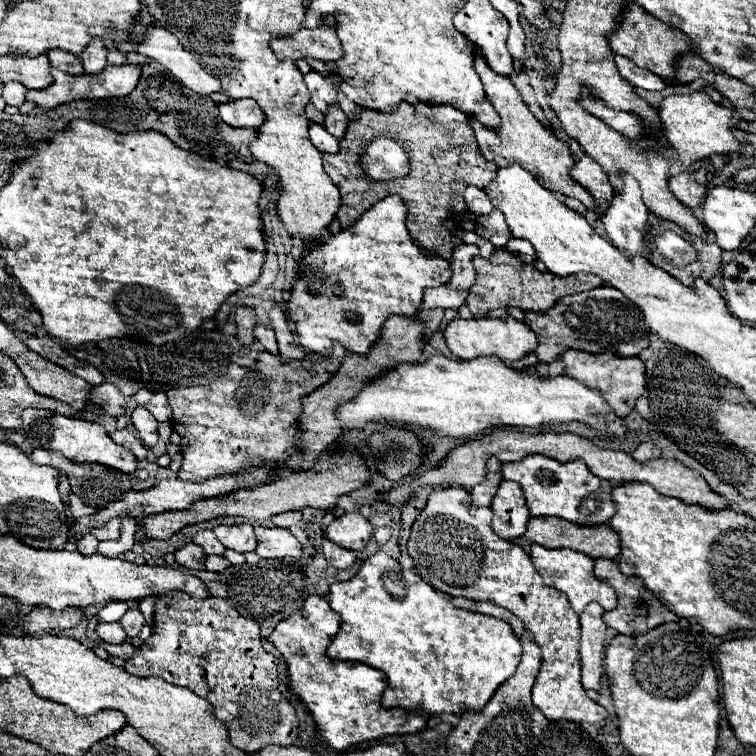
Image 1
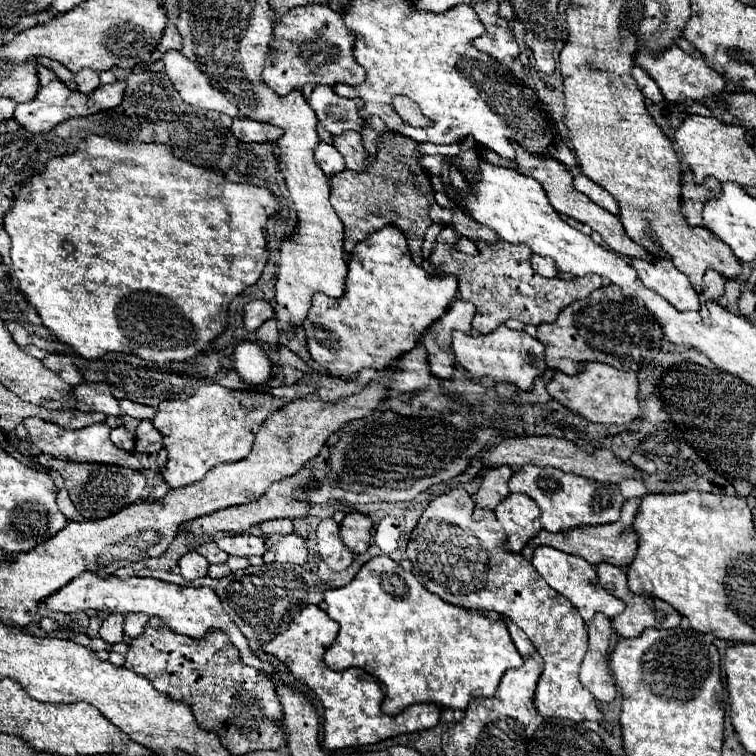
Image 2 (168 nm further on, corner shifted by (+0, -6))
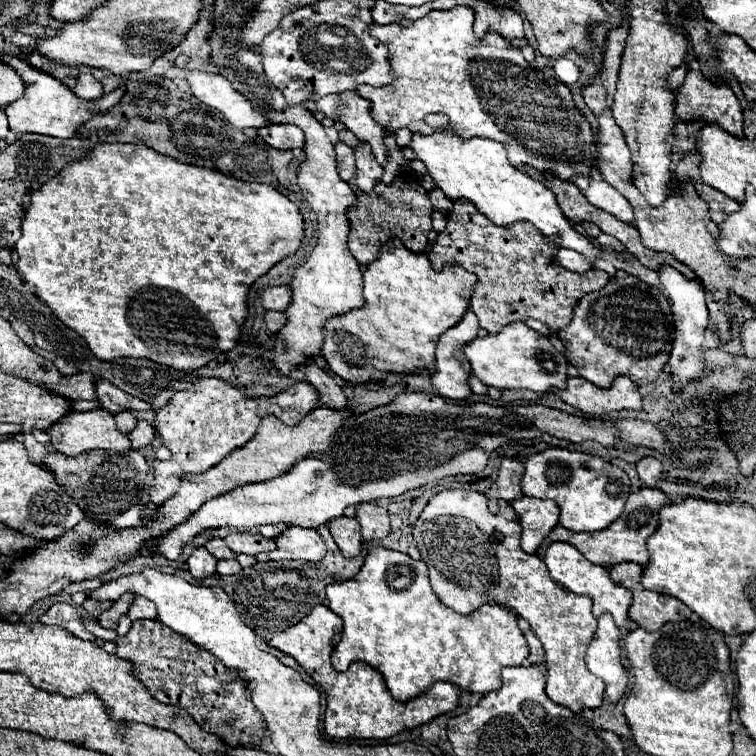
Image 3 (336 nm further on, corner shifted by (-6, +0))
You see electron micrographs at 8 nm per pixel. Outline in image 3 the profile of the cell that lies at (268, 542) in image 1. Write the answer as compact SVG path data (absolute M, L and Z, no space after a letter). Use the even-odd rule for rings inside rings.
M288 526L276 538L276 550L270 552L272 560L304 560L320 562L326 554L326 544L314 528Z

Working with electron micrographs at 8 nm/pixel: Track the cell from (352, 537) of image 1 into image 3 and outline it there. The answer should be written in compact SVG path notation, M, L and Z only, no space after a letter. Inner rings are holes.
M366 502L358 506L356 520L362 526L364 540L382 540L390 534L390 514L384 506L378 506L374 502Z

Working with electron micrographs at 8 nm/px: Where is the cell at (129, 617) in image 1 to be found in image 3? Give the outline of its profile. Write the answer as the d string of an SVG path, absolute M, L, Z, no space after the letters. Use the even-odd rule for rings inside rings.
M136 596L130 610L128 610L128 618L130 620L142 620L142 618L154 620L156 618L156 608L154 608L154 604L150 604L150 600Z

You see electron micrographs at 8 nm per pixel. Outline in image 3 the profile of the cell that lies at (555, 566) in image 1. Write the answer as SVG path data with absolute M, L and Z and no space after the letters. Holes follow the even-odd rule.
M554 542L548 546L546 554L544 554L544 562L550 570L550 576L562 584L566 590L574 592L574 594L588 594L594 602L592 606L592 614L598 618L602 616L604 612L612 614L614 616L614 622L616 626L624 626L626 618L628 618L628 608L632 604L632 592L628 592L628 588L624 586L618 586L612 582L610 578L610 572L604 568L604 566L596 566L592 562L588 562L574 546L570 544L564 544L564 542Z

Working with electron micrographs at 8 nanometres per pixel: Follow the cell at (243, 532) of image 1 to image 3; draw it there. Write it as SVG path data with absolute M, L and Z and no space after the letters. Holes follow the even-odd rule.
M232 532L224 538L224 542L232 548L236 554L260 554L260 552L270 552L276 548L274 540L264 538L262 534L256 532Z

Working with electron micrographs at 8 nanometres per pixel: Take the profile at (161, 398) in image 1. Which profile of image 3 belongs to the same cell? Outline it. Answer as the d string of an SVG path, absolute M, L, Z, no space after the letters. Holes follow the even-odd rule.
M96 380L94 390L96 390L96 402L110 414L118 414L122 410L148 410L150 408L150 404L118 390L108 380Z

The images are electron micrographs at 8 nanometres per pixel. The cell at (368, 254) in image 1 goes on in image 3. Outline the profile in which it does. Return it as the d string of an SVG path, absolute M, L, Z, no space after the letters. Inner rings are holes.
M388 248L380 252L380 258L372 262L364 272L364 298L366 306L362 310L348 312L344 316L334 316L326 322L326 340L322 348L322 356L326 358L330 370L340 376L348 384L368 384L368 382L382 382L386 374L416 374L420 370L434 374L436 372L436 358L434 350L438 338L456 326L466 310L470 308L470 298L476 288L478 278L466 272L462 266L452 264L446 266L442 272L434 272L426 254L414 254L400 248Z

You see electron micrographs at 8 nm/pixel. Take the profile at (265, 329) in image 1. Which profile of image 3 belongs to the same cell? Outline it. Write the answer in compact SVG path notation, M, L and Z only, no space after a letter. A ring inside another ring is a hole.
M268 310L264 320L266 320L266 326L268 326L270 332L278 332L286 324L286 314L284 312L276 312L276 310Z

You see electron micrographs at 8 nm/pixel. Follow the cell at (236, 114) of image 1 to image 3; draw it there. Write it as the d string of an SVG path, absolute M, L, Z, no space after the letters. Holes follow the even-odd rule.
M270 124L258 130L260 138L278 150L294 150L304 148L304 136L298 126L292 124Z

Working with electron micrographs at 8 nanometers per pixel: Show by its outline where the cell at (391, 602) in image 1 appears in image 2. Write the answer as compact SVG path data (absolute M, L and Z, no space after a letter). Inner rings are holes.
M376 556L368 560L356 578L336 590L324 592L326 612L340 624L338 638L326 650L324 662L330 670L362 668L386 686L386 698L382 702L384 714L398 714L412 704L436 704L450 710L466 710L476 698L492 698L502 676L510 668L522 666L524 658L518 654L504 620L488 620L466 608L446 604L432 592L424 590L424 584L414 574L402 570L388 556Z

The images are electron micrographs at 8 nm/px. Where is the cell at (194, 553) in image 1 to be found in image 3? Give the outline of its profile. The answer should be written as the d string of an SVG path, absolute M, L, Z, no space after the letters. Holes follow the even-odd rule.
M196 548L188 558L188 570L196 580L208 578L216 572L216 558L206 548Z

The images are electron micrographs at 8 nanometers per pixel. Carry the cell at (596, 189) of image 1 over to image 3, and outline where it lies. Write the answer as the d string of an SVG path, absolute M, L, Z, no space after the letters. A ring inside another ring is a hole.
M592 180L586 190L586 198L592 206L612 214L614 218L618 218L622 222L626 222L626 224L634 222L634 212L632 212L630 202L614 186L610 186L604 180Z

